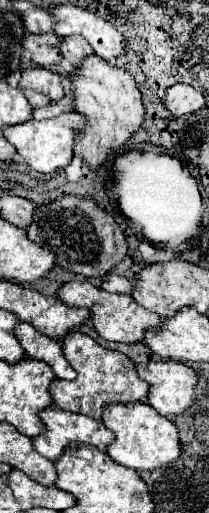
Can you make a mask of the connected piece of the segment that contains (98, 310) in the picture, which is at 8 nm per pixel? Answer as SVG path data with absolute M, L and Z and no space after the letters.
M70 280L64 282L58 288L58 298L70 306L86 306L90 310L90 320L94 324L94 330L104 338L112 342L124 342L124 344L134 344L144 338L144 332L148 328L154 328L160 324L160 316L138 306L130 296L122 294L110 294L104 292L98 286L92 286L90 282L80 282L80 280Z

